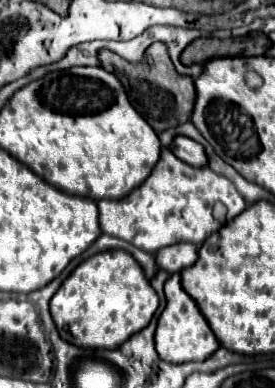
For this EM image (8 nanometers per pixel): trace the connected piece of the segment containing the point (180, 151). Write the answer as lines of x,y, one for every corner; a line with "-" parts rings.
177,135
173,139
171,151
173,151
175,157
179,157
183,163
187,163
191,167
205,167
207,165
207,157
205,157
203,145
199,145
197,141
193,141
189,137

